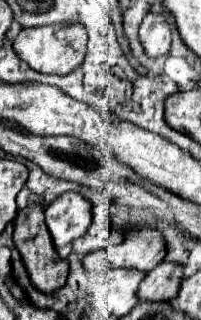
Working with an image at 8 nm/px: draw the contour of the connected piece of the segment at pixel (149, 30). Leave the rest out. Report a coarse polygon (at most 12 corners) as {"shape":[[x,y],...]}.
{"shape":[[146,16],[140,42],[150,58],[170,52],[170,28],[162,16]]}

